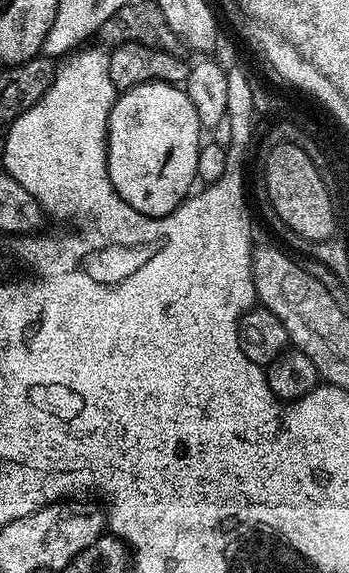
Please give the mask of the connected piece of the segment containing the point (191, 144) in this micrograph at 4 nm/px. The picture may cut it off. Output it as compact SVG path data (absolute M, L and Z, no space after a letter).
M161 81L142 83L133 89L125 89L117 96L108 116L108 178L114 191L134 211L147 217L164 217L184 202L193 192L198 178L198 155L202 146L202 126L183 88Z

